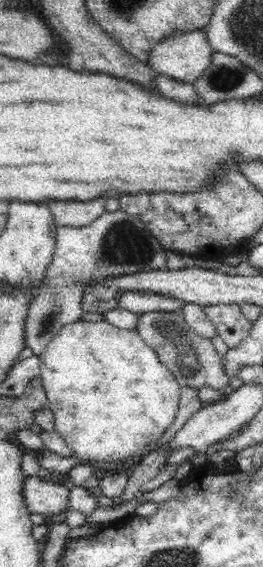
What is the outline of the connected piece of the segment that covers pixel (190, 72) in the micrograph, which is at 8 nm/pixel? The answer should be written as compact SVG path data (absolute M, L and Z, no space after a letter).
M203 30L182 31L154 45L146 64L159 76L193 84L212 55L213 49Z

